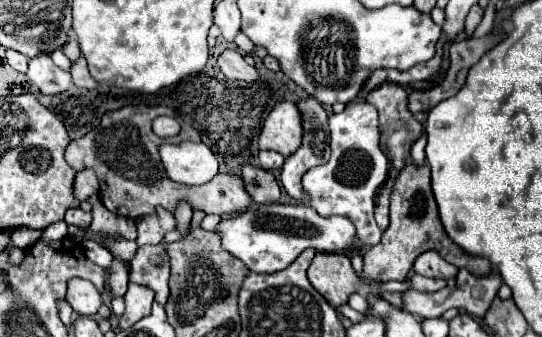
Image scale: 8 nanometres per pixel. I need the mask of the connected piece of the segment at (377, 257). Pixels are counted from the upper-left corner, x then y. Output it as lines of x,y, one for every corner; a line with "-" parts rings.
407,162
407,166
399,172
399,178
395,180
395,186
391,192
391,224
383,232
381,242
363,254
365,264
363,264
361,278
377,284
389,282
389,280
405,280
415,258
423,254
423,250
437,250
449,264
457,268
467,268
477,276
491,272
491,262
487,258
467,254
455,242
451,242
451,238
443,230
443,224
437,214
433,190
431,190
429,166
427,164
417,166
413,162

